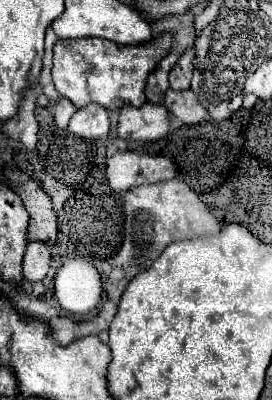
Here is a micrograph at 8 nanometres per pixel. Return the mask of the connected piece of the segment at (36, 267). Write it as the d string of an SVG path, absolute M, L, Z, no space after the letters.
M29 242L23 256L23 276L29 282L41 282L49 270L49 248L39 242Z

